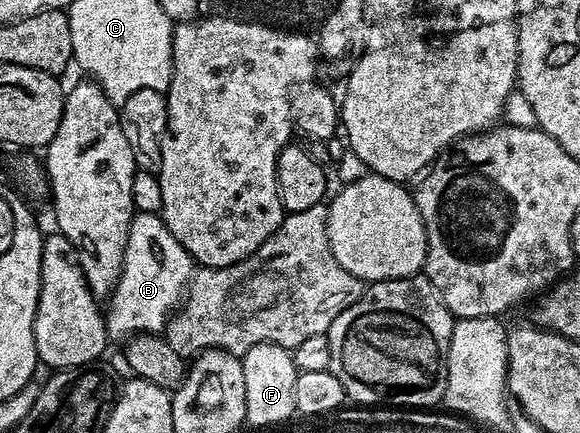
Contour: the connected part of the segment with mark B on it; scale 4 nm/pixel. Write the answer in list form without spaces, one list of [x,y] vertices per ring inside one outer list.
[[[136,213],[126,239],[120,278],[110,298],[112,306],[106,309],[109,338],[123,342],[138,333],[160,333],[181,304],[193,272],[192,257],[170,235],[164,218],[159,213]]]

